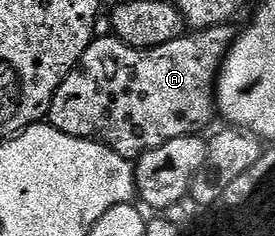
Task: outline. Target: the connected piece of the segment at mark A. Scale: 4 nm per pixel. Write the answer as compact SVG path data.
M223 24L207 30L195 30L151 50L133 50L113 36L95 37L84 56L74 65L72 73L54 93L48 115L49 125L68 136L102 142L112 148L112 152L131 160L138 159L152 148L160 148L160 144L168 144L168 140L197 135L216 118L218 71L222 69L222 61L236 37L236 30L232 27Z

